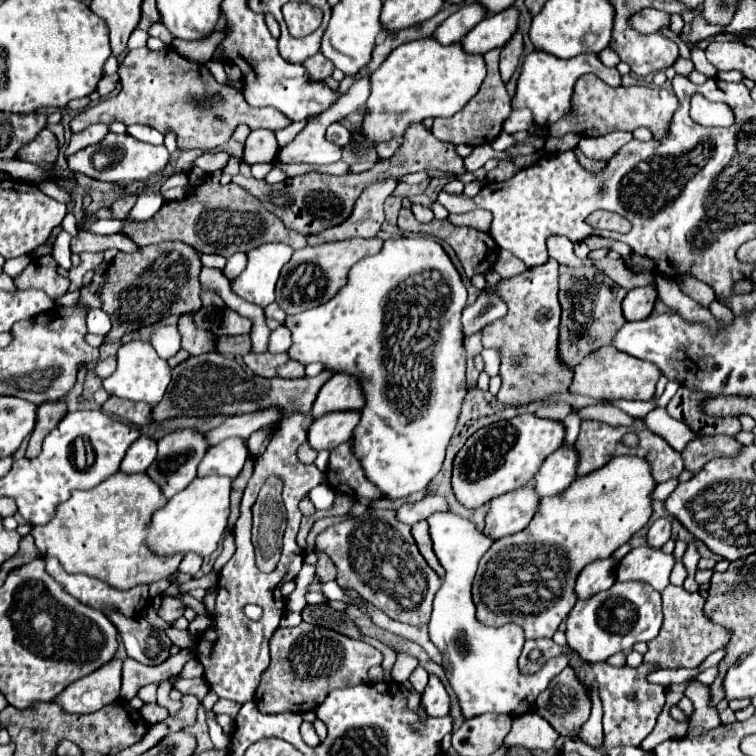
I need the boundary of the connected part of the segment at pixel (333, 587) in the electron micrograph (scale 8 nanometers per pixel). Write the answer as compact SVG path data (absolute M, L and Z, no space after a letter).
M317 575L313 577L313 583L317 583L319 587L321 587L321 591L329 597L329 599L337 599L337 601L345 601L345 603L351 603L351 605L359 608L359 603L350 597L347 597L347 595L343 595L343 591L341 591L341 587L337 585L337 581L333 579L333 581L321 581Z

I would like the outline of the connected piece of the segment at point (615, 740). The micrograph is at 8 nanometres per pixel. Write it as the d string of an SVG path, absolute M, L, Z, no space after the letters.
M529 639L523 647L523 655L519 657L519 669L525 675L533 675L535 667L539 663L531 663L527 659L531 649L541 649L545 655L543 659L553 659L557 655L569 655L569 665L575 669L577 679L587 687L587 691L593 691L597 687L597 695L603 703L603 745L595 747L603 755L607 755L609 749L613 747L625 747L625 745L641 745L641 741L653 731L657 715L661 713L665 705L665 687L659 685L649 685L645 677L655 671L657 667L643 663L641 667L633 669L629 665L625 667L611 667L609 663L581 663L581 657L577 657L577 651L573 651L569 645L557 645L553 639Z

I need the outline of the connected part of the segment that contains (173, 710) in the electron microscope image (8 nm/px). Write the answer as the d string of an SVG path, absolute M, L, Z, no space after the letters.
M162 681L157 689L157 703L158 705L168 709L170 715L176 715L179 711L177 708L177 702L169 699L169 693L172 689L171 684L168 681Z

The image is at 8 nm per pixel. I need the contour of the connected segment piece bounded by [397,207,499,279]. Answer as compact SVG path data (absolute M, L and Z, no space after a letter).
M403 207L399 211L399 219L397 219L397 225L401 231L411 231L411 233L423 233L423 235L431 235L435 239L441 239L441 241L447 241L453 251L457 253L463 269L465 269L465 275L471 279L473 275L477 273L485 273L485 271L491 271L495 261L497 261L497 255L499 255L499 247L495 243L495 239L489 235L489 233L483 233L479 229L473 229L473 227L457 227L453 225L451 221L439 221L439 219L433 219L431 223L423 225L415 219L413 211L409 207Z

